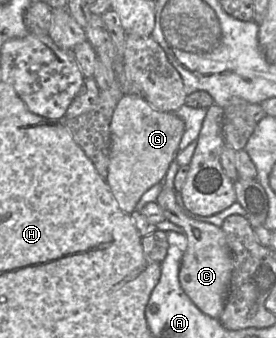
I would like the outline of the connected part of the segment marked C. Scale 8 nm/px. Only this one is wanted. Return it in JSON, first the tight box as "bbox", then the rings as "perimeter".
{"bbox":[156,185,234,319],"perimeter":[[[165,185],[156,203],[162,209],[166,220],[182,227],[187,237],[187,248],[179,270],[179,282],[183,291],[204,314],[219,319],[225,306],[234,267],[223,230],[219,226],[194,219],[192,216],[199,215],[187,211],[176,191]]]}

